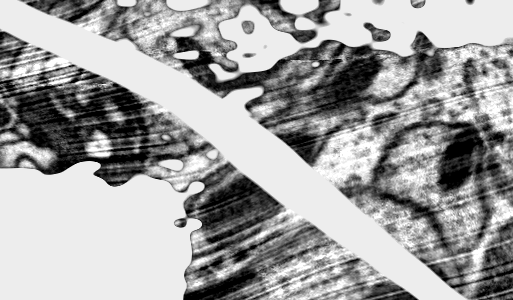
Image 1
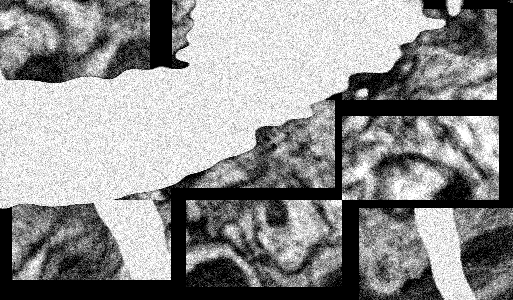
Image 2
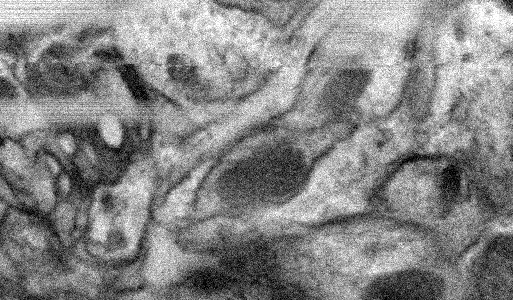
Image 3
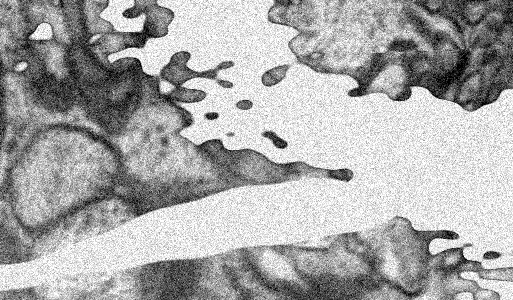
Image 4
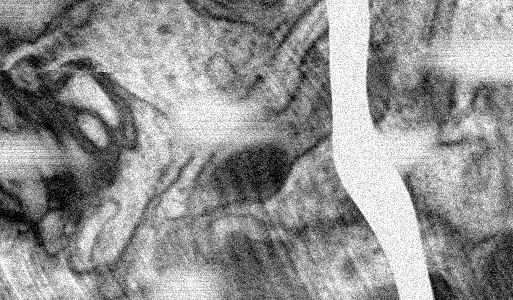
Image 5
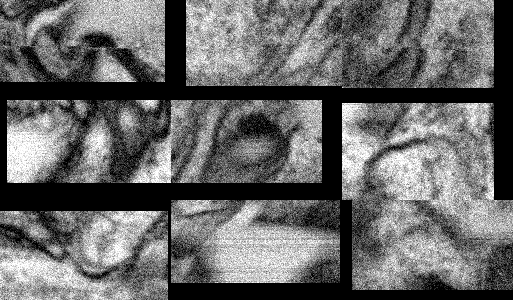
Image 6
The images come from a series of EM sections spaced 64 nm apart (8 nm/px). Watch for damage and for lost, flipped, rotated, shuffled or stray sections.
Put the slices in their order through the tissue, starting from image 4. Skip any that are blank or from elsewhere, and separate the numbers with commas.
4, 6, 5, 3, 1, 2

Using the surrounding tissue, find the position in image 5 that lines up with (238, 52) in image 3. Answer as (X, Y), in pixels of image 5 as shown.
(224, 61)

